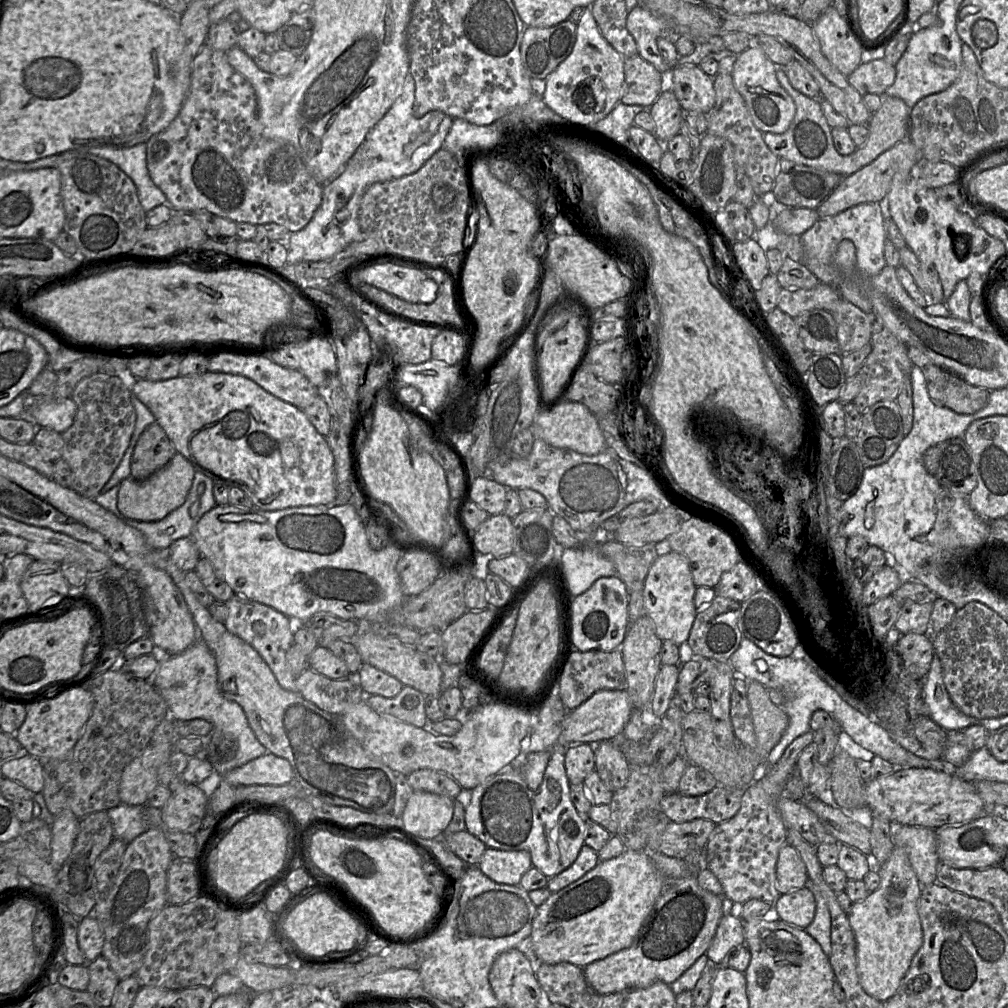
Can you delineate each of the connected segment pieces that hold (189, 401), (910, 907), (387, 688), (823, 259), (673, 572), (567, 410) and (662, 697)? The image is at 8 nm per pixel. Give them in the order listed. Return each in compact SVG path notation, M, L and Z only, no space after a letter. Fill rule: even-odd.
M210 371L198 375L180 375L162 381L130 378L130 392L151 411L156 422L165 431L176 451L187 458L196 471L202 472L215 482L222 482L229 487L240 488L251 498L255 508L265 511L277 511L292 507L331 505L335 502L334 457L326 438L317 431L302 409L268 393L253 380L241 375Z
M894 846L889 859L877 872L880 885L863 901L853 903L848 919L857 948L857 973L861 987L871 997L885 1002L891 998L923 944L923 930L917 904L922 886L905 850Z
M363 663L356 673L356 681L364 691L365 700L366 695L380 695L385 698L393 698L404 687L395 677L367 663Z
M879 202L861 203L834 216L819 218L810 229L800 235L800 240L804 251L804 263L802 264L804 264L821 283L836 288L842 299L852 303L864 313L872 314L872 305L868 297L868 284L866 281L879 274L886 266L884 245L887 240L887 233ZM844 239L851 240L856 248L856 267L854 272L842 272L834 262L834 255L837 247Z
M671 551L653 562L644 582L643 599L646 615L653 621L661 640L671 640L678 645L688 641L698 612L694 604L696 588L689 563L682 554Z
M565 401L549 412L537 412L529 428L534 440L542 439L555 448L569 449L588 456L600 454L607 449L597 417L579 402Z
M662 665L656 678L655 690L651 701L651 711L660 719L668 710L675 695L680 667L678 665Z

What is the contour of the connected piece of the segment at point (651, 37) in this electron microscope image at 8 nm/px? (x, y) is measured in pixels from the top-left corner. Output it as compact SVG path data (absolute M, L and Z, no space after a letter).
M639 4L628 13L626 27L637 44L638 55L651 63L660 73L670 74L674 67L663 60L657 47L659 37L666 39L676 37L674 30L666 24L666 21Z

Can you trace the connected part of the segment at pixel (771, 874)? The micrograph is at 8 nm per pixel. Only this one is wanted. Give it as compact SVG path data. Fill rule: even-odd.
M809 730L796 738L773 765L764 765L757 779L742 792L741 806L730 820L717 824L706 844L706 862L709 869L719 880L726 896L740 906L750 899L758 899L774 905L783 895L777 890L776 865L780 848L787 843L787 829L778 810L778 800L785 794L788 775L805 747L812 743L814 732Z

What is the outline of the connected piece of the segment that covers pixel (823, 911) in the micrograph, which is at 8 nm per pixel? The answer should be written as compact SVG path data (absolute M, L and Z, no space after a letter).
M809 879L805 887L809 888L816 900L816 912L813 921L804 930L821 946L823 952L831 954L831 916L825 899L819 889Z

